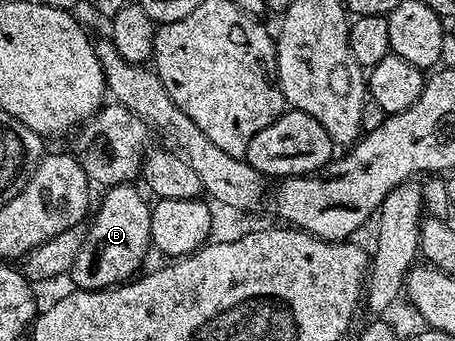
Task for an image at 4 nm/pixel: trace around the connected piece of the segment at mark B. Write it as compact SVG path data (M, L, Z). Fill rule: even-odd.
M125 184L123 186L109 186L103 191L104 199L100 202L100 207L91 215L90 221L84 230L84 239L78 248L78 256L74 256L74 264L70 271L71 285L78 290L110 290L113 286L119 286L137 277L140 265L144 262L148 250L152 246L150 236L150 216L152 206L149 199L143 193L139 194L135 190L135 185Z

